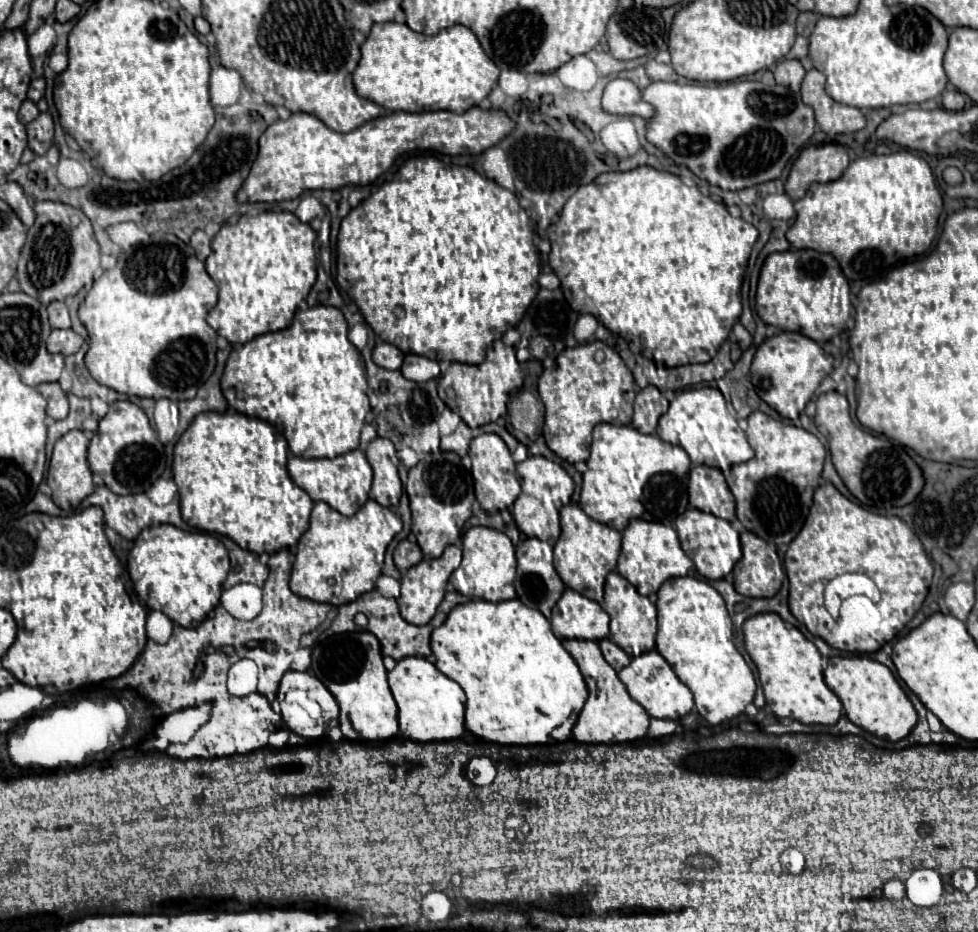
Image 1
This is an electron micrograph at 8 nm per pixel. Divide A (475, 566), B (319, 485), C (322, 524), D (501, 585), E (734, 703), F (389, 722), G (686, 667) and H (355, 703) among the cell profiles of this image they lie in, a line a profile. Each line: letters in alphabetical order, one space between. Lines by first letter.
A D
B
C
E G
F H

